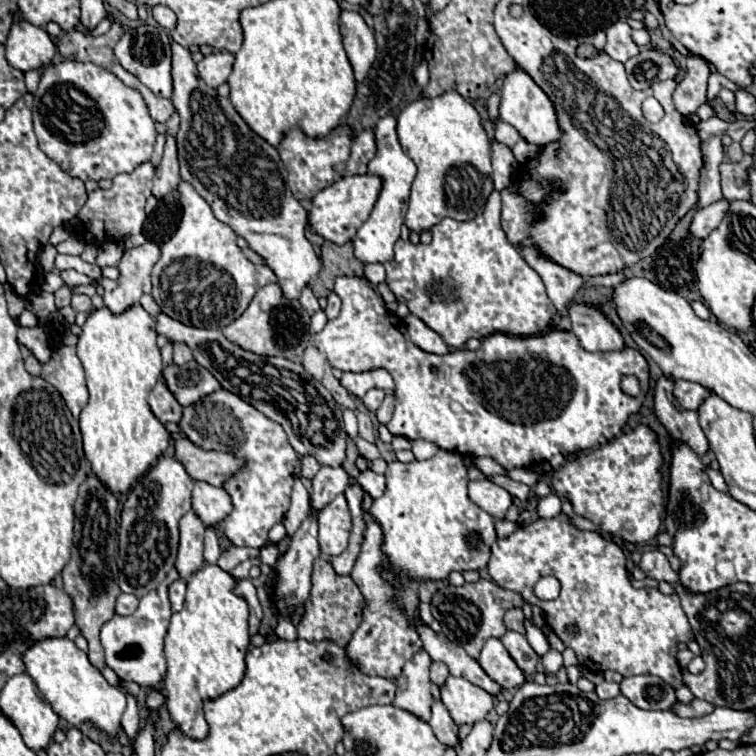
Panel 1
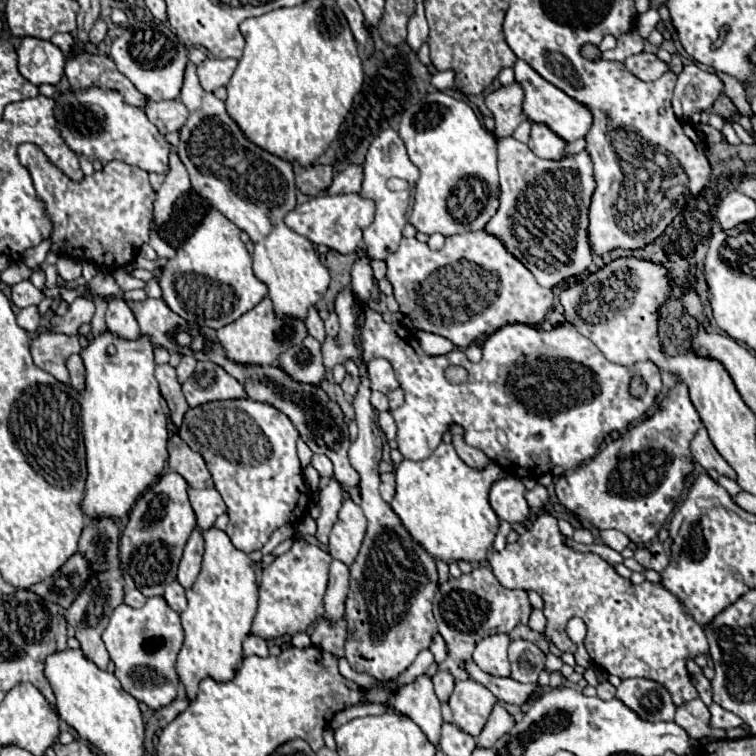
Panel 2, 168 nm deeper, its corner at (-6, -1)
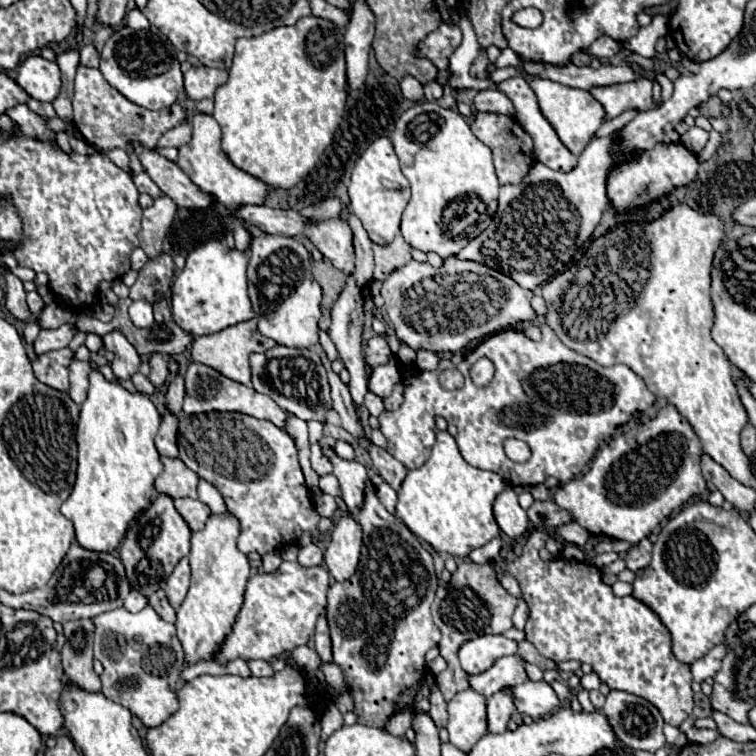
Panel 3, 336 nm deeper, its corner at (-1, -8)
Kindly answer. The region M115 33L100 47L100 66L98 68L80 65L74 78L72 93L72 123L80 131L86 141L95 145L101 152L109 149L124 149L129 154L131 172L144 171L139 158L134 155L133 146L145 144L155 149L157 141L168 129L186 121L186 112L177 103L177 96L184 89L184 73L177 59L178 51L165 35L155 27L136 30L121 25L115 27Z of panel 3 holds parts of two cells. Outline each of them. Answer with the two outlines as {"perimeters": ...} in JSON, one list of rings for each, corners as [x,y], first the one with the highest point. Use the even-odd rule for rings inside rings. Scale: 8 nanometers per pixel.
{"perimeters":[[[[121,25],[115,27],[114,32],[100,47],[100,66],[98,67],[109,85],[117,89],[132,103],[145,107],[145,109],[165,109],[165,107],[170,107],[176,103],[177,96],[184,89],[184,73],[181,72],[181,65],[177,59],[178,51],[175,50],[171,41],[151,26],[147,29],[136,30]]],[[[80,65],[74,78],[74,93],[72,93],[72,123],[80,131],[86,141],[95,145],[101,152],[109,149],[124,149],[129,154],[131,172],[144,171],[139,158],[134,155],[133,146],[145,144],[149,149],[155,149],[157,141],[168,129],[186,121],[186,112],[176,102],[165,109],[150,110],[141,107],[117,89],[111,87],[99,68]]]]}

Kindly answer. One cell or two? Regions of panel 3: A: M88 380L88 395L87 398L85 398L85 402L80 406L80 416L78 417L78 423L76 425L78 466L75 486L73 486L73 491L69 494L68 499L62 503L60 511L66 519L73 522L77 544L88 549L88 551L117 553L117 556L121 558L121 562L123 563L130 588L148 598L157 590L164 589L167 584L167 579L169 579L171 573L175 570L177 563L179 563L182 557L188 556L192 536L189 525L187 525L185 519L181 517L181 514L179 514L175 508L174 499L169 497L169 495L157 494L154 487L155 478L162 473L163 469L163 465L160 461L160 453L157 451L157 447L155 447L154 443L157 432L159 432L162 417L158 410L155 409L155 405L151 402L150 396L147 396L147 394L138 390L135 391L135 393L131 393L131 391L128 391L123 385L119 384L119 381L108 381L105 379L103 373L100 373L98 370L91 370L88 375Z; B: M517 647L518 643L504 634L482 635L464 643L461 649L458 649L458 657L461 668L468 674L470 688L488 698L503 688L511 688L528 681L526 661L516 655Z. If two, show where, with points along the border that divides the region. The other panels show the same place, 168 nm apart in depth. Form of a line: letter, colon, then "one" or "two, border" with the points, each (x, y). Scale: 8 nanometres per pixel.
A: two, border (157, 494), (150, 504), (129, 524), (124, 532), (124, 536), (120, 540), (117, 552)
B: two, border (515, 655), (506, 654), (501, 656), (482, 672), (468, 675)

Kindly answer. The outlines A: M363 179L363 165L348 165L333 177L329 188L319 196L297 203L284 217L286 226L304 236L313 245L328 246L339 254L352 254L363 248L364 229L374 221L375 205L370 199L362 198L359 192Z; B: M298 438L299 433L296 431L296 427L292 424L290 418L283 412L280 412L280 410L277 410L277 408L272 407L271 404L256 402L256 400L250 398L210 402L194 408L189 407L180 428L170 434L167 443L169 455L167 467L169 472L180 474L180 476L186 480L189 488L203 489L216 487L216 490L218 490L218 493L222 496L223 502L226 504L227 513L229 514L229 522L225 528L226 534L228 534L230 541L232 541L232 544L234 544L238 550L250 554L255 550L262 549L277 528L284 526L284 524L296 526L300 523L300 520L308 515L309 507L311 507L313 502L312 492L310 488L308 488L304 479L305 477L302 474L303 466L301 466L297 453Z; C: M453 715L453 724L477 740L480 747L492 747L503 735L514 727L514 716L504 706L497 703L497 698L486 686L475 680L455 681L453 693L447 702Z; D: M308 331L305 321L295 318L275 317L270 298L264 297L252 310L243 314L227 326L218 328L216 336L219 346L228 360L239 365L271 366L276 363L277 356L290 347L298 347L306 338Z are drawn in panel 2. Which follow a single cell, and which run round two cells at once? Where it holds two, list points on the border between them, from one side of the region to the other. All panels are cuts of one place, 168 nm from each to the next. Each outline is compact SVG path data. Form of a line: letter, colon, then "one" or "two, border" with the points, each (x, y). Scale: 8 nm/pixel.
A: two, border (323, 192), (327, 195), (358, 193)
B: two, border (175, 430), (179, 437), (202, 458), (215, 486)
C: two, border (496, 702), (492, 706), (483, 727), (474, 738)
D: one

